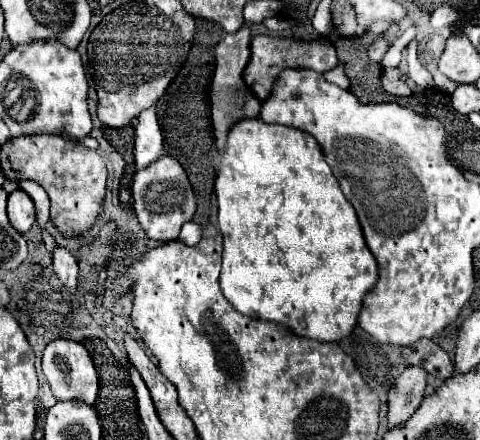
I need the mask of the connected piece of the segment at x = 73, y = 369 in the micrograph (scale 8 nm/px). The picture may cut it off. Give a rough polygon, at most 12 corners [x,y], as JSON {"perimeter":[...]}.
{"perimeter":[[50,342],[42,372],[56,400],[94,404],[98,374],[88,350]]}

